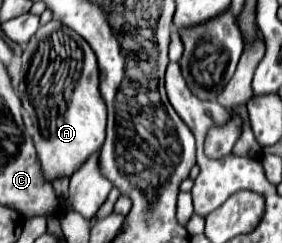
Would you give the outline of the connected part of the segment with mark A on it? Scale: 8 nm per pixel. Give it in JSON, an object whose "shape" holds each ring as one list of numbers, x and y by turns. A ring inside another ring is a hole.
{"shape":[[50,21,42,25,38,33,34,33,34,37,26,43,22,53,18,95,22,99,24,109,30,113,34,127,38,129,38,133,34,135,34,143,48,181,54,181,62,175,72,175,78,165,82,165,92,153,102,147,102,141,106,137,106,103,100,95,98,61,92,47,70,27,58,21]]}

